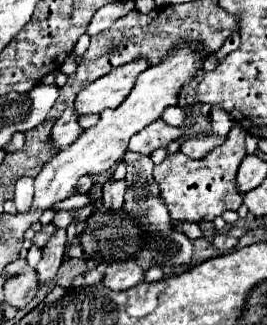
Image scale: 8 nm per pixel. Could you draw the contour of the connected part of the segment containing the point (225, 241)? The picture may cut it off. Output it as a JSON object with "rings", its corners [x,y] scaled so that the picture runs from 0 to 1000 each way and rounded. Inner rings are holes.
{"rings":[[[813,723],[798,735],[798,760],[820,772],[820,778],[858,778],[865,766],[880,766],[895,748],[888,729],[865,729],[865,723]]]}

